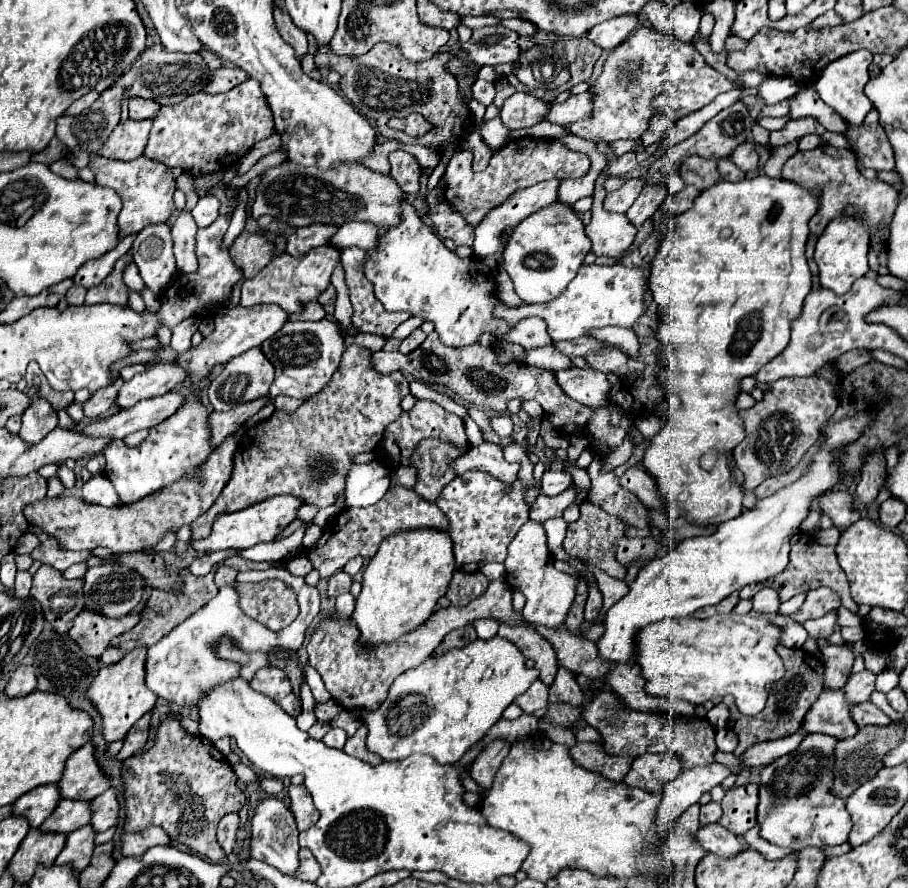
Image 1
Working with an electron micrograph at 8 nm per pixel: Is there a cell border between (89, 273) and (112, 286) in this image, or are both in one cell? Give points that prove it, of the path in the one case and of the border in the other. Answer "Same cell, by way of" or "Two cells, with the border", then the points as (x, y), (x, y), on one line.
Two cells, with the border (87, 289), (100, 285), (112, 273), (113, 267), (116, 265), (116, 262), (122, 256), (124, 256), (124, 254), (127, 254), (128, 250), (131, 250)

